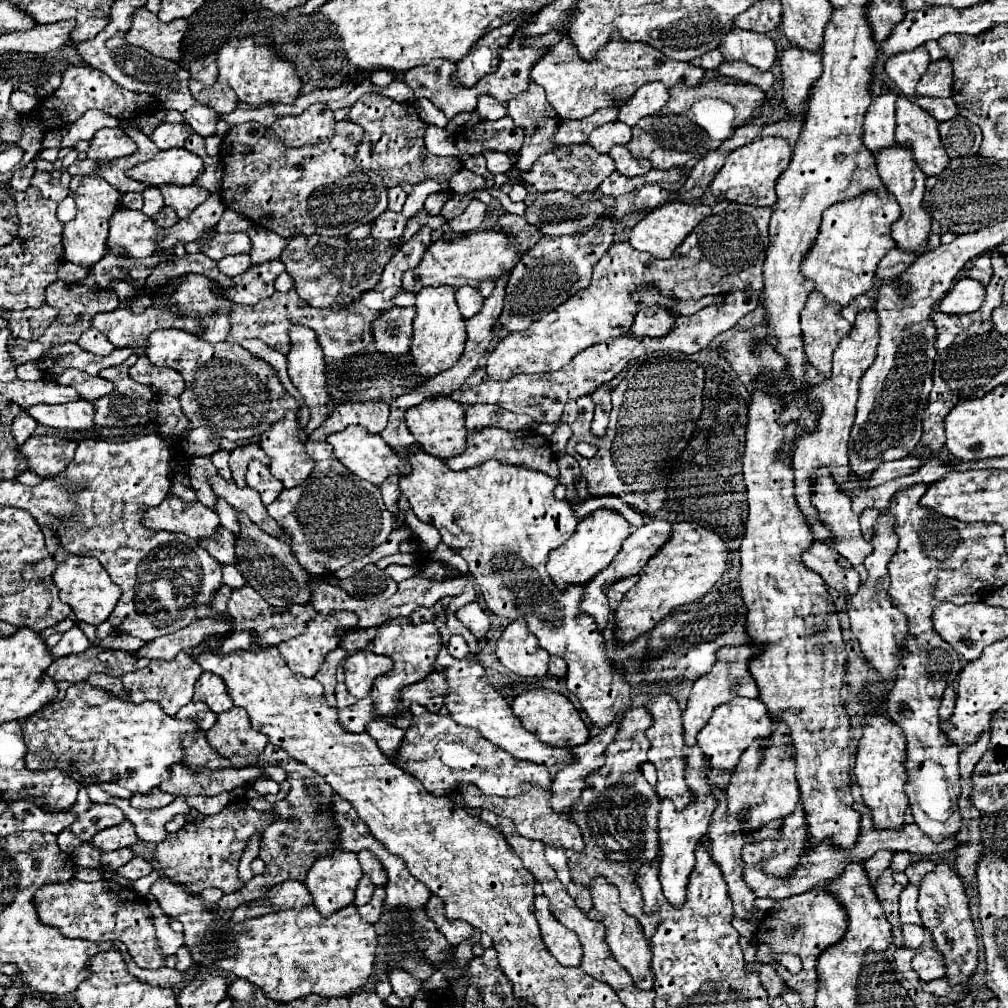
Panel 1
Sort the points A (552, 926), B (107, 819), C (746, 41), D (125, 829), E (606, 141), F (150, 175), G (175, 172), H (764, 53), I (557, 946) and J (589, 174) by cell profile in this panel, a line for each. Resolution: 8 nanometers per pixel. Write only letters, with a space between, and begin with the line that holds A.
A I
B
C H
D
E
F G
J

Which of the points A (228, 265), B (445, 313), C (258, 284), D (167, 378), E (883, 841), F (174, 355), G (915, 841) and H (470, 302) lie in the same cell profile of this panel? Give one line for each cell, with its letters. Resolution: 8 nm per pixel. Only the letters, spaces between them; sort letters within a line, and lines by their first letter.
A
B
C
D
E G
F
H

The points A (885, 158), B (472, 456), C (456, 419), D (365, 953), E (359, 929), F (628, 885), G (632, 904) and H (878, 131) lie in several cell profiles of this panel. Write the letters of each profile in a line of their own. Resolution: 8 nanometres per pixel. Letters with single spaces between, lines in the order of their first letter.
A
B
C
D E
F G
H

